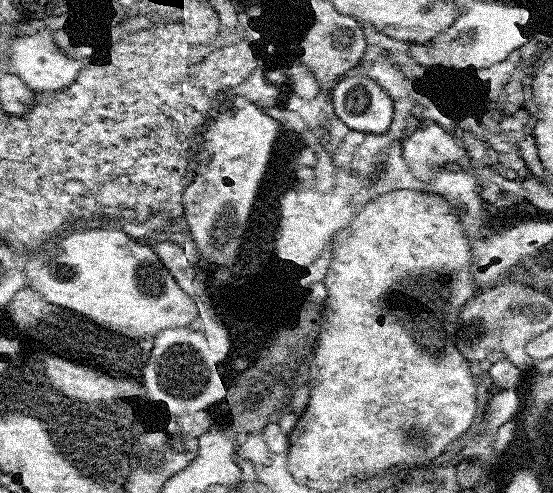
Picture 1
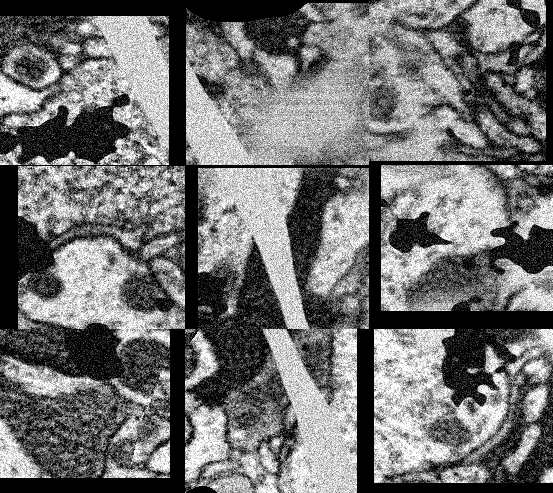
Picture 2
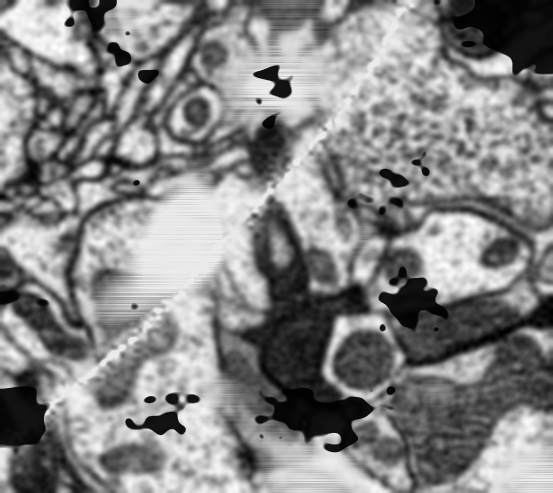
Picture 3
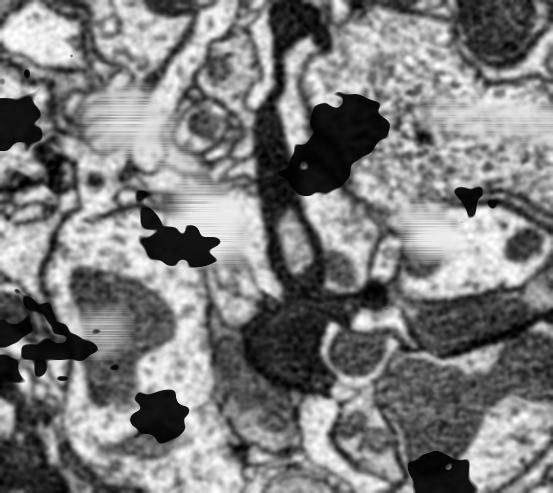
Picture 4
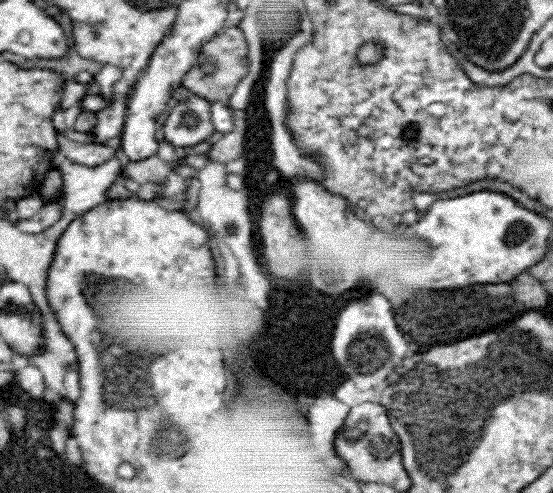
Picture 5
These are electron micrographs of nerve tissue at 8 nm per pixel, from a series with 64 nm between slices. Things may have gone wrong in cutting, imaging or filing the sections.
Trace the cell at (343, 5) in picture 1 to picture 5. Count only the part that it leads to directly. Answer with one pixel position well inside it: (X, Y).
(123, 0)

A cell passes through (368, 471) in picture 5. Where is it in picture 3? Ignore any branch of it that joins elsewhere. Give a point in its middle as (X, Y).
(372, 441)

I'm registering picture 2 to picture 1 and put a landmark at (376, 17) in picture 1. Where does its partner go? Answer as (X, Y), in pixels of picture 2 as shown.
(372, 31)

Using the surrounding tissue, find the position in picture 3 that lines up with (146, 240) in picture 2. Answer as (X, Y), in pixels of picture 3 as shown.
(396, 216)

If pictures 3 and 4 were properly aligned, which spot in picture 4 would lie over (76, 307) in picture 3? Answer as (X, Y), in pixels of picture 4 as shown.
(59, 309)

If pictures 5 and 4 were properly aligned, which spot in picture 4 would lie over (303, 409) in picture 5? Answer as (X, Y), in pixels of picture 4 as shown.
(292, 404)

